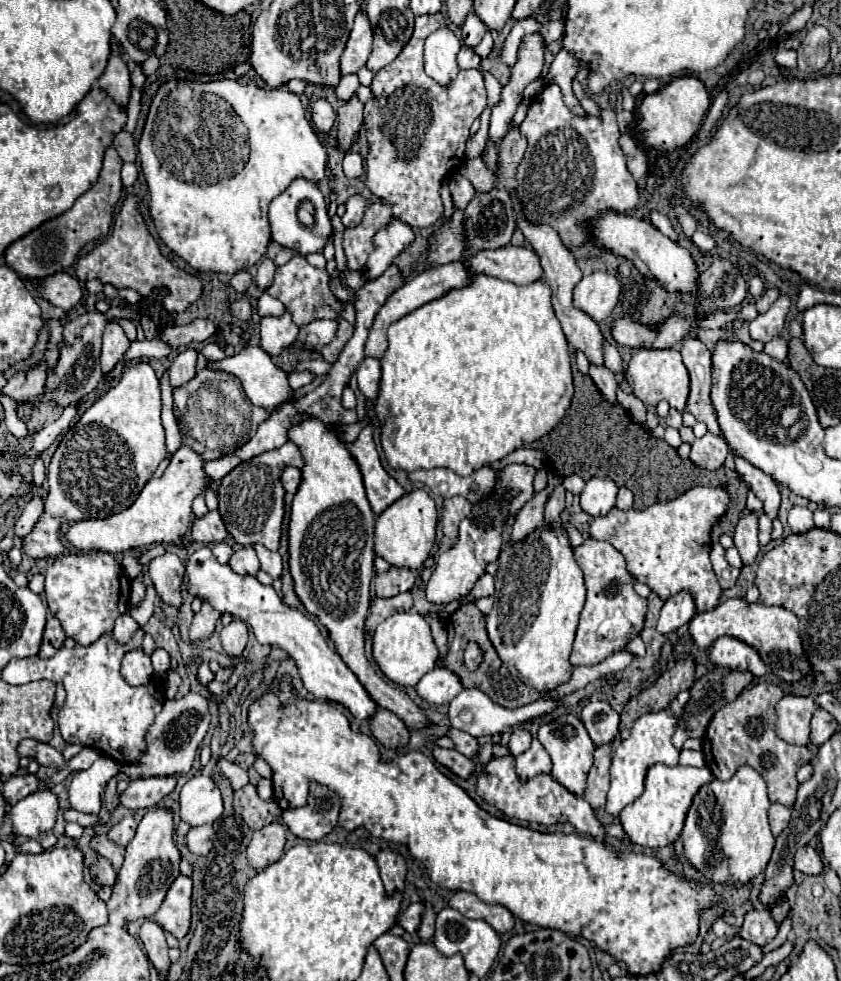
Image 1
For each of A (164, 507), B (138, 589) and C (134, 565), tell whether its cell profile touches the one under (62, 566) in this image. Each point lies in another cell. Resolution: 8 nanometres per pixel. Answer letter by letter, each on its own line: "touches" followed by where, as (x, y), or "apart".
A: touches (98, 550)
B: touches (130, 591)
C: touches (123, 570)

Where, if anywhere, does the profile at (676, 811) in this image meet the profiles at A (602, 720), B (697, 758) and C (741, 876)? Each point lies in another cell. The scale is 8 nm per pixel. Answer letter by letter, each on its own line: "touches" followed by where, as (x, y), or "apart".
A: apart
B: touches (692, 766)
C: touches (690, 805)

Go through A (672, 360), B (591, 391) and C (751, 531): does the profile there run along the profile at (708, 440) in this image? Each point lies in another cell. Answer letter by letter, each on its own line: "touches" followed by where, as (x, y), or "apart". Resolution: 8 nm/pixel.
A: apart
B: touches (703, 467)
C: apart

